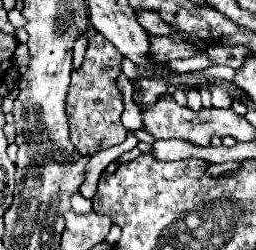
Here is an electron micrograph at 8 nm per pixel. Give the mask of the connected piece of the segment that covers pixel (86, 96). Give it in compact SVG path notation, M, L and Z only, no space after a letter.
M100 33L92 35L84 57L84 65L78 71L72 71L72 83L66 97L70 141L80 155L94 155L102 149L120 145L126 139L126 127L120 121L124 101L116 85L120 75L122 75L122 55L116 53L116 47L106 37L100 37Z

